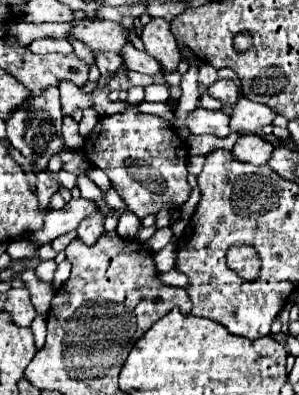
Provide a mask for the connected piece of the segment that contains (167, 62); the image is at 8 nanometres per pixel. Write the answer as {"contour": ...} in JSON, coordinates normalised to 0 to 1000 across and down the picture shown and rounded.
{"contour":[[[508,46],[468,81],[468,96],[482,106],[482,127],[535,152],[548,177],[582,182],[602,157],[602,127],[595,111],[569,81],[569,56],[548,46]]]}

